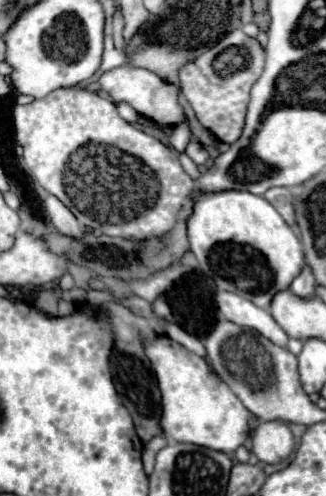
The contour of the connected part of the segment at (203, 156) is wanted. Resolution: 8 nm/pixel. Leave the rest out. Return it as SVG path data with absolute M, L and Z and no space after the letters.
M192 139L192 141L190 141L190 145L186 147L186 153L188 153L188 155L190 155L190 159L192 159L194 163L198 163L198 165L208 161L208 151L206 151L206 149L196 141L196 139Z

